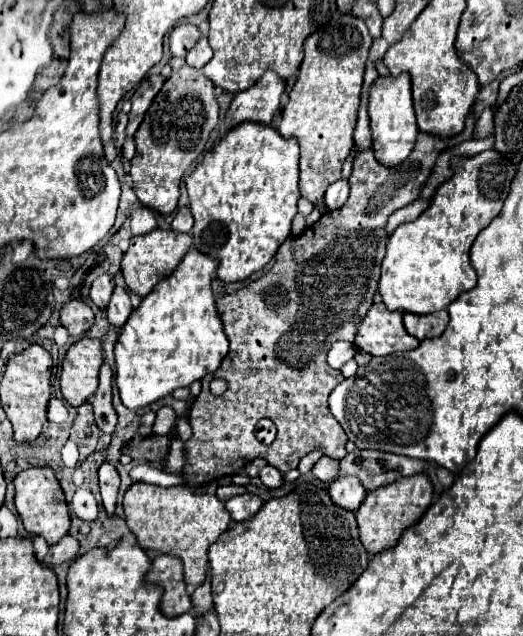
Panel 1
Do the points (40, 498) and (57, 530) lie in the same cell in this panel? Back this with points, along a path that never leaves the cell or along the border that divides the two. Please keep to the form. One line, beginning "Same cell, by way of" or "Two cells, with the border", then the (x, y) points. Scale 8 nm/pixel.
Same cell, by way of (52, 519), (62, 524)

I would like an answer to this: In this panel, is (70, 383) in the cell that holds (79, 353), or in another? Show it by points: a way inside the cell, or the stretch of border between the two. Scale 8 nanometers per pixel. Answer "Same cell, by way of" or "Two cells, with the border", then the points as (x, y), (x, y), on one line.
Same cell, by way of (77, 381)

